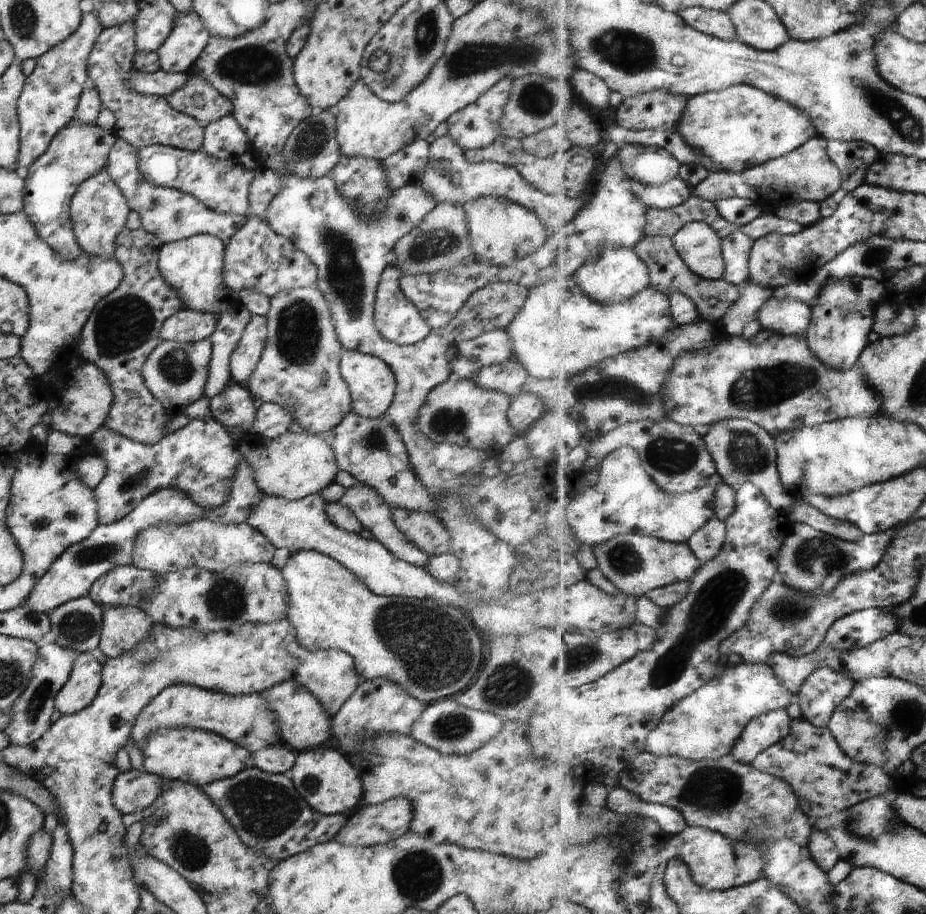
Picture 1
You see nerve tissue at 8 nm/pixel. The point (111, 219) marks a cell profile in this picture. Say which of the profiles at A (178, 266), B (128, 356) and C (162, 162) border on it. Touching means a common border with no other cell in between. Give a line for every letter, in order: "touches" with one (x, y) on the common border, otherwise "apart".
A: apart
B: touches (114, 239)
C: apart

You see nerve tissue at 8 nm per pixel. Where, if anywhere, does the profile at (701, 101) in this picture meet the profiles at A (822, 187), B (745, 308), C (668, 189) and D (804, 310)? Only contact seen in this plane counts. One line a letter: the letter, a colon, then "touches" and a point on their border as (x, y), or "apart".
A: touches (770, 159)
B: apart
C: apart
D: apart

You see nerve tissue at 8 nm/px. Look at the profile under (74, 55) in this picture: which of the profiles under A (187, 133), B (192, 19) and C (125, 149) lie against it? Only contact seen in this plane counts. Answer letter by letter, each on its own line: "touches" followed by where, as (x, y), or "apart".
A: touches (87, 54)
B: apart
C: apart

